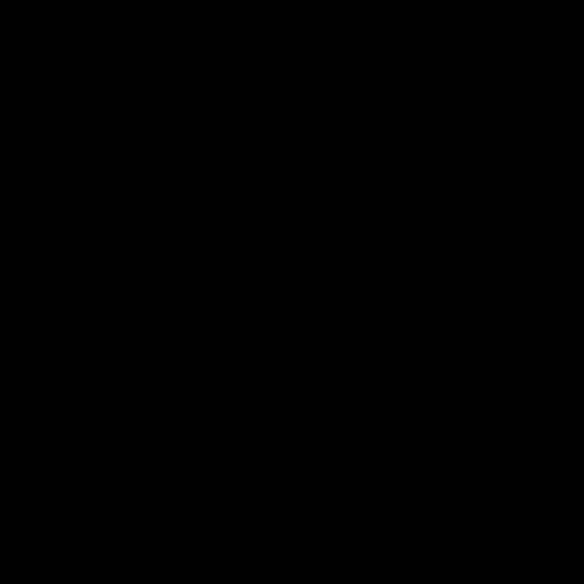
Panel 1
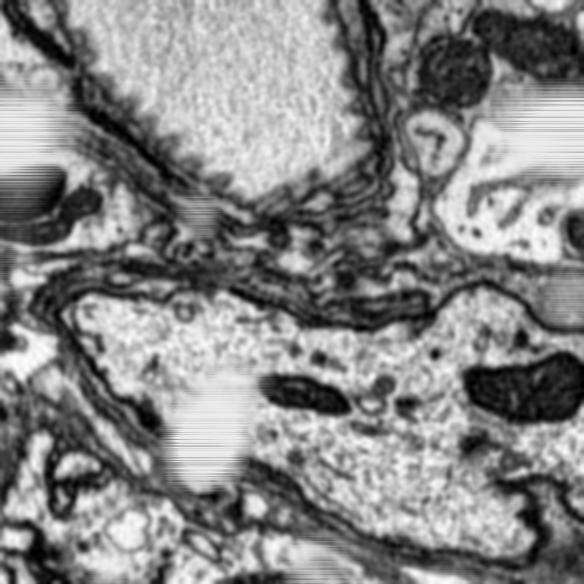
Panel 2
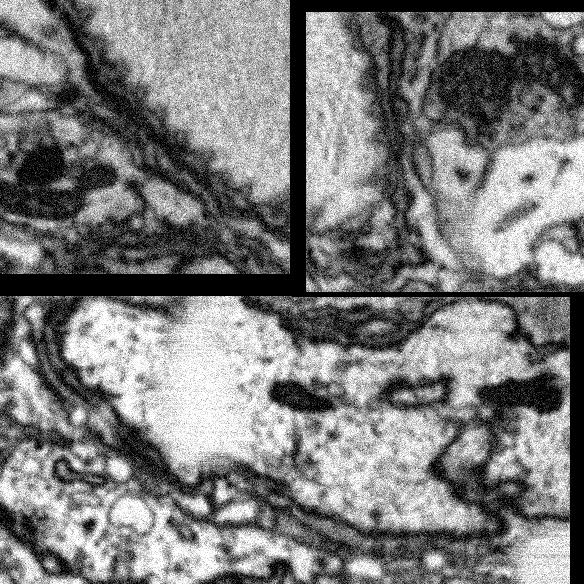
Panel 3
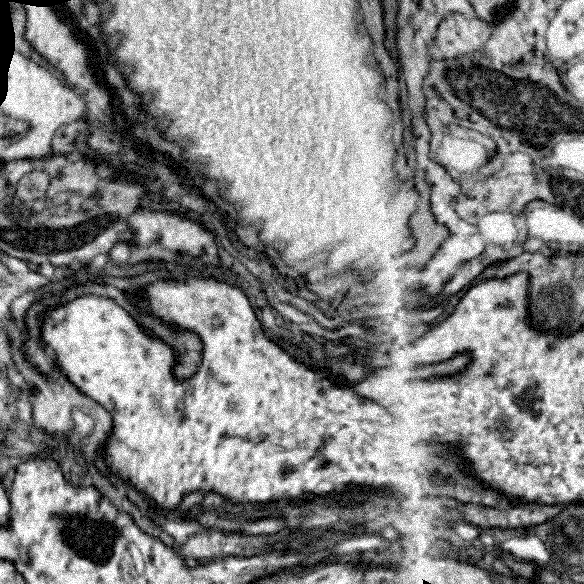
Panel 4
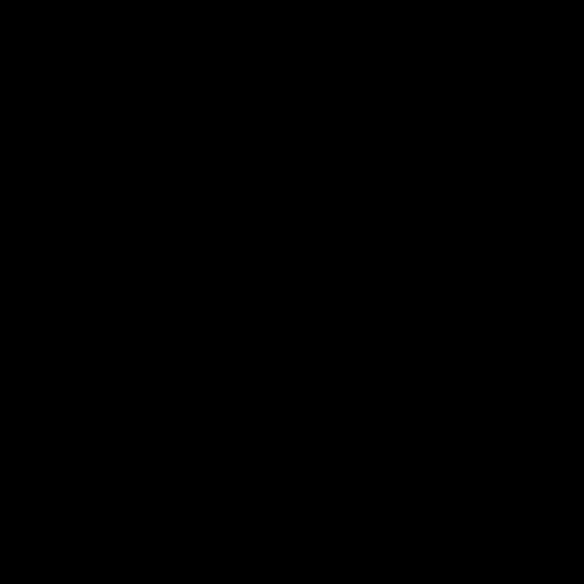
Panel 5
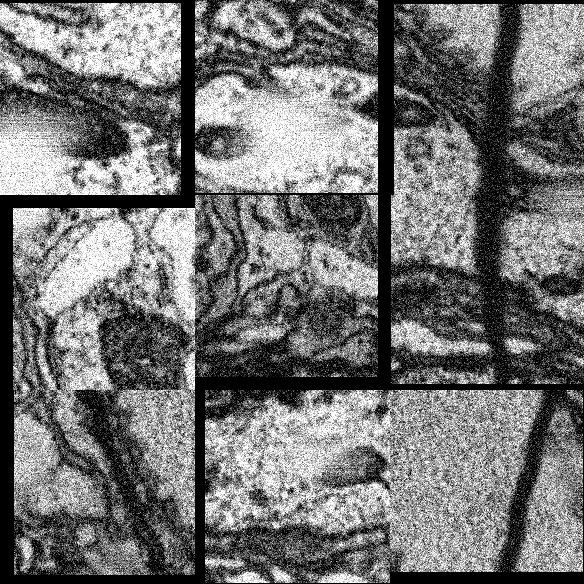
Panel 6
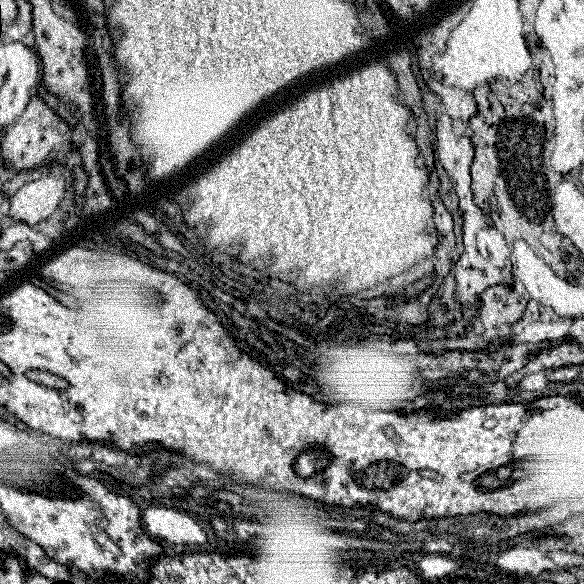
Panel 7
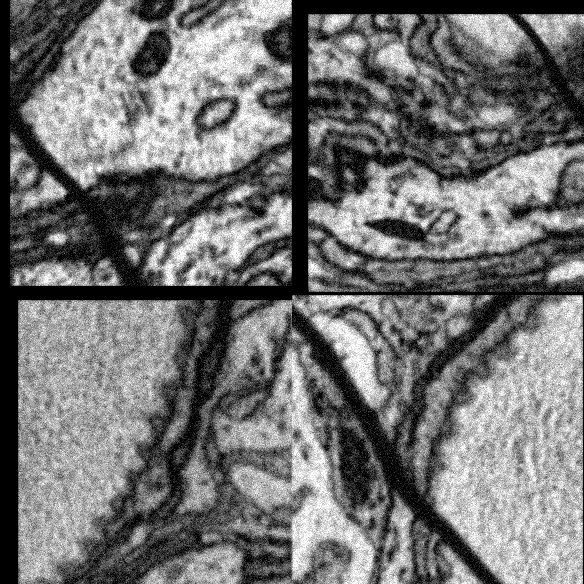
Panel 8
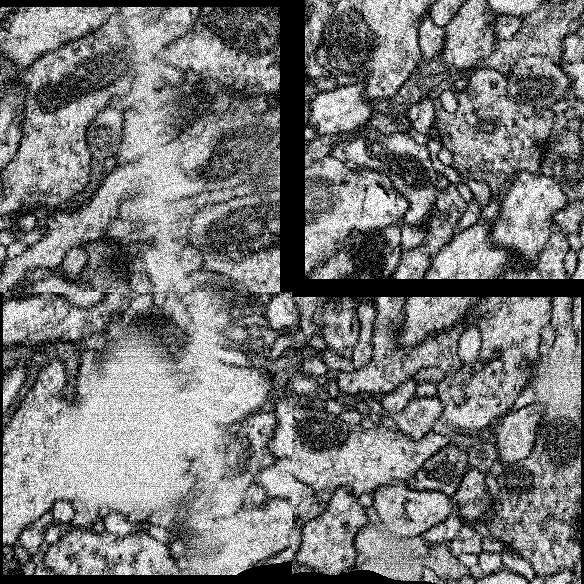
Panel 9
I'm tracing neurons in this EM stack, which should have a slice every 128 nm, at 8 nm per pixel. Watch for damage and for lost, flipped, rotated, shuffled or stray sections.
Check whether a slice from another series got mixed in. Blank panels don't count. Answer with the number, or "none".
9

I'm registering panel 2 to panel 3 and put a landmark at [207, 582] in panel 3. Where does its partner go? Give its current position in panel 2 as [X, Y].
[211, 582]

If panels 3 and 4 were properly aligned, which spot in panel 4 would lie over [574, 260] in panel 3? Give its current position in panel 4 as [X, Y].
[563, 213]

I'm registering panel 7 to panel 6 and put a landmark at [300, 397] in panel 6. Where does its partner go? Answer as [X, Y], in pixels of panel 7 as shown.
[489, 389]

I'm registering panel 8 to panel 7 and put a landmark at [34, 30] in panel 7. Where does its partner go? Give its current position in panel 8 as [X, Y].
[275, 321]

